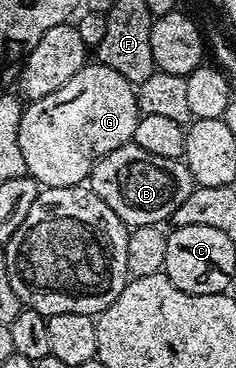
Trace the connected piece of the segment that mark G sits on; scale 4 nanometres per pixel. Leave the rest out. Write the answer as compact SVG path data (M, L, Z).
M86 63L59 91L51 91L51 95L43 95L43 99L28 102L21 110L19 119L19 151L23 151L23 163L28 176L37 180L38 186L54 189L55 187L71 187L82 184L89 172L95 167L103 155L115 151L115 147L123 147L132 142L139 110L137 108L137 91L133 84L119 71L111 71L111 67L100 63Z

